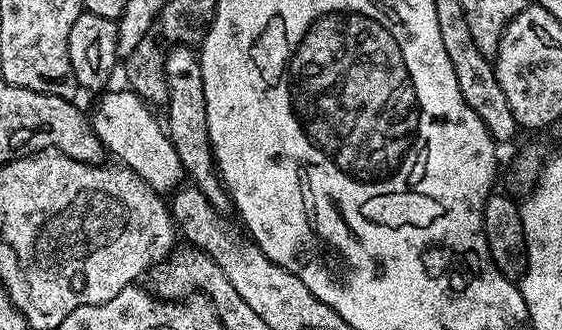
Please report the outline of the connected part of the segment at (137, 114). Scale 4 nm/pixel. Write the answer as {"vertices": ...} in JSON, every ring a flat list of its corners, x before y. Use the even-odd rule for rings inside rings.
{"vertices":[[124,89,124,91,113,91,110,90,109,92,106,92,103,96,105,96,99,103,95,113,92,112,91,115,91,122,94,127,94,133,98,135,98,138,101,139,103,143,104,150,111,154,113,153,116,157,114,157,120,164,126,165,128,169,131,169,134,171,134,173,142,179,143,182,145,182,152,190,154,190,156,193,160,195,167,195,170,194,173,190,177,189,180,186,181,179,184,180,185,174,183,172,183,164,181,163,180,159,177,156,176,148,173,147,172,141,167,137,166,130,164,129,164,126,162,125,162,122,159,120,157,121,156,117,152,114,154,113,152,111,152,108,147,105,145,101,140,99,139,96,137,96,136,93,132,92,130,89]]}

